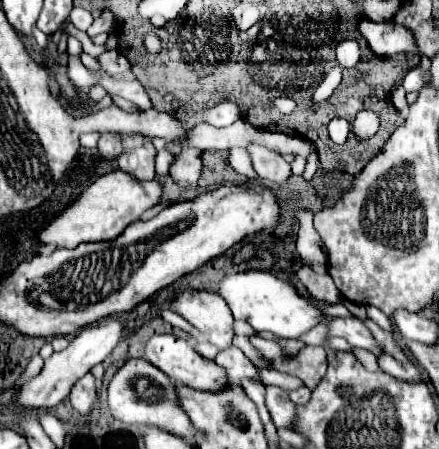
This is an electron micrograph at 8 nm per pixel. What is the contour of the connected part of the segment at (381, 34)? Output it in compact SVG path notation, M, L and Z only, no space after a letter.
M359 19L357 29L367 39L371 51L377 57L391 57L397 53L419 53L413 45L415 41L411 39L411 33L407 33L401 25L387 25Z

